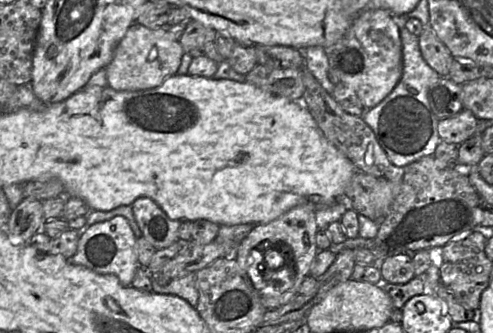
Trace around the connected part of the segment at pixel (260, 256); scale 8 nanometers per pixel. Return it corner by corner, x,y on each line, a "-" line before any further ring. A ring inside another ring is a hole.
304,203
293,207
279,218
266,223
257,224
248,233
248,235
240,242
237,248
235,260
240,267
240,274
245,282
250,281
253,288
259,291
263,296
260,296
260,303
267,309
277,309
288,304
296,295
298,295
299,287
304,278
310,273
312,262
318,252
315,236
318,227
315,220
316,208
312,203
-
278,245
287,245
291,251
292,264
291,266
283,266
279,270
269,269
264,260
264,251
275,249
-
281,282
288,282
288,289
284,292
275,295
265,295
271,293
274,288
280,288

